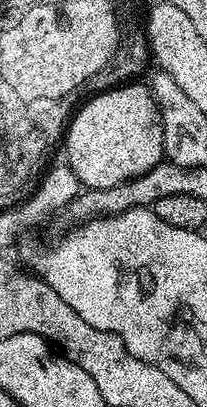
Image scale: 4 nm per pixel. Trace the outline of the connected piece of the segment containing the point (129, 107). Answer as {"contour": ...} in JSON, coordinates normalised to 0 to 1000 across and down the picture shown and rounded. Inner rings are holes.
{"contour":[[[614,204],[459,226],[454,241],[333,290],[309,327],[314,403],[367,420],[367,440],[425,464],[560,459],[657,430],[734,420],[792,393],[792,322],[773,273],[720,216],[686,204]]]}

